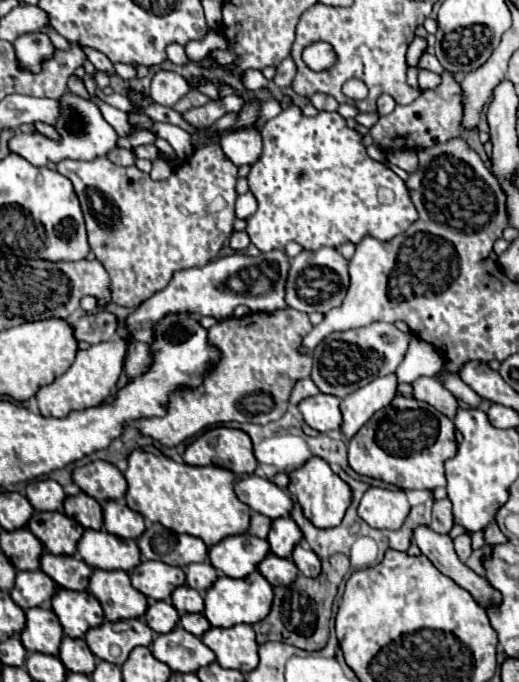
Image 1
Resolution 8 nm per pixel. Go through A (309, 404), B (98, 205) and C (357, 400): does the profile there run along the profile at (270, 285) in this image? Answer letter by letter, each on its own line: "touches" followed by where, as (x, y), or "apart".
A: apart
B: touches (175, 273)
C: apart

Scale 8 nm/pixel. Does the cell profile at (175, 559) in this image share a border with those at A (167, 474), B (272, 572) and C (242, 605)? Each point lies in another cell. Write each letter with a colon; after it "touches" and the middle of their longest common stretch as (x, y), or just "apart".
A: touches (177, 531)
B: apart
C: apart

